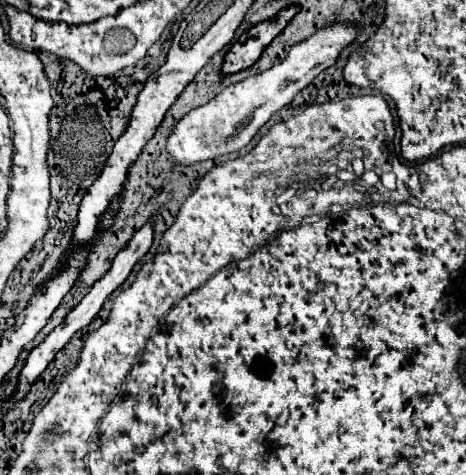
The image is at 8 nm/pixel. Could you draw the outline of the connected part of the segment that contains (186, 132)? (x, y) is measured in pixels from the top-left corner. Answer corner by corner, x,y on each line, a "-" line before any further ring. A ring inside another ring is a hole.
336,23
332,27
314,33
306,41
294,45
288,57
278,65
274,65
272,69
226,87
212,101
190,111
172,127
166,139
166,151
170,155
170,161
176,165
194,165
206,159
240,151
252,141
252,137
260,131
260,127
268,123
268,119
276,111
286,107
304,87
308,87
314,81
314,77
320,71
334,65
342,47
346,47
354,39
356,39
356,27
350,25
346,27
342,23

